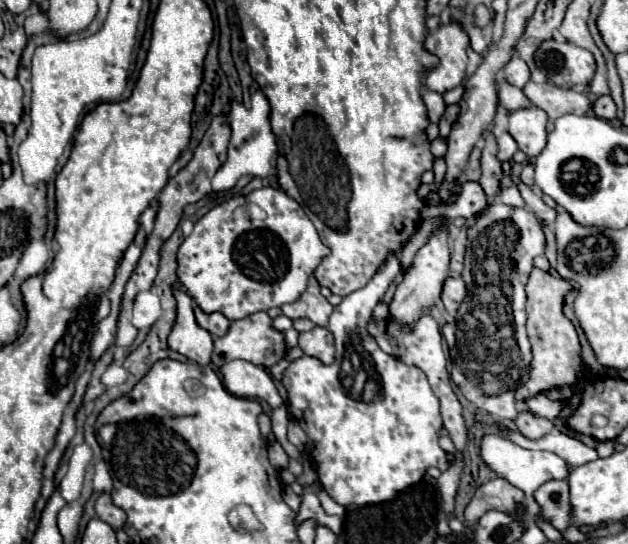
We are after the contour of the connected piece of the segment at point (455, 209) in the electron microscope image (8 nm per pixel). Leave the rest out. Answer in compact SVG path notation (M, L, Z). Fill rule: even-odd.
M464 182L454 204L435 206L425 204L420 211L420 219L425 220L440 215L446 216L446 218L458 218L458 216L472 218L472 216L480 214L486 206L488 206L488 200L486 200L482 186L478 182Z

